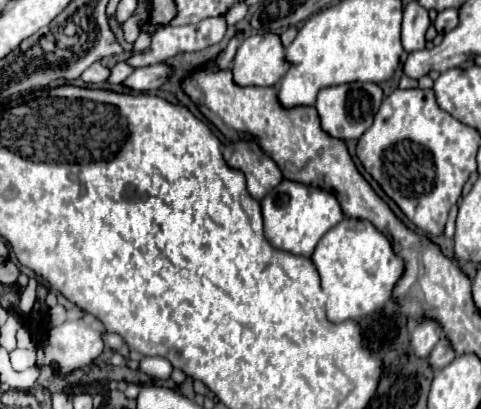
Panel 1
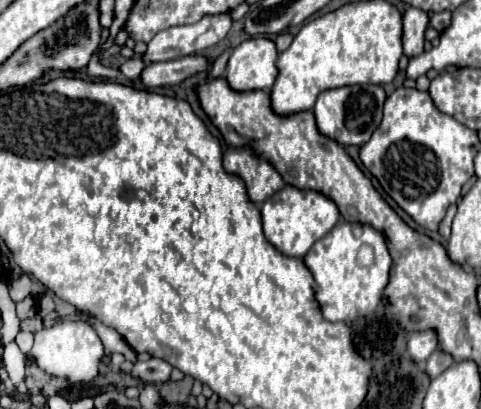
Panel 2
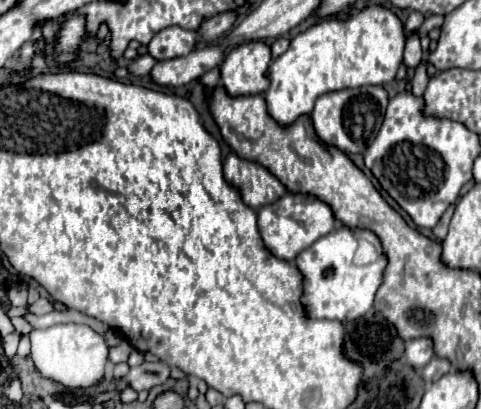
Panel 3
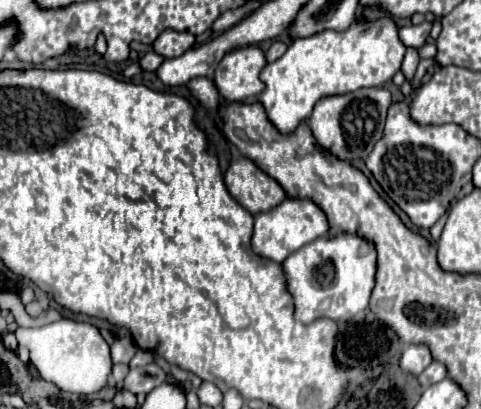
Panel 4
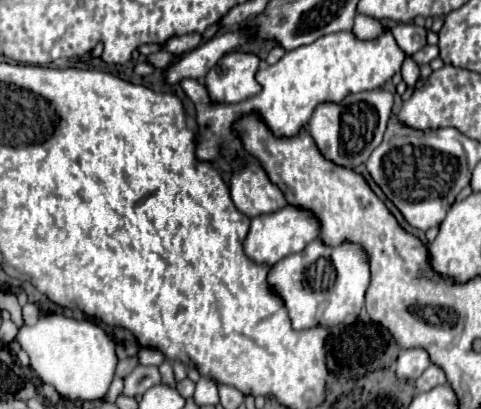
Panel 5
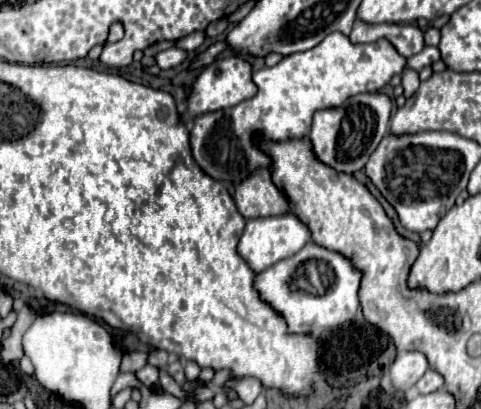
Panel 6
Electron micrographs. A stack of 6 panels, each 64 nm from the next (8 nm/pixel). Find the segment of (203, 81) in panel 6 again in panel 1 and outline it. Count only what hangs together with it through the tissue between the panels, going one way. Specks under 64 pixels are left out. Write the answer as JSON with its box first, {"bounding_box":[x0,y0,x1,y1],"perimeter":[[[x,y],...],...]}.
{"bounding_box":[232,32,290,86],"perimeter":[[[258,32],[242,40],[232,74],[240,86],[274,86],[290,66],[280,36],[274,32]]]}

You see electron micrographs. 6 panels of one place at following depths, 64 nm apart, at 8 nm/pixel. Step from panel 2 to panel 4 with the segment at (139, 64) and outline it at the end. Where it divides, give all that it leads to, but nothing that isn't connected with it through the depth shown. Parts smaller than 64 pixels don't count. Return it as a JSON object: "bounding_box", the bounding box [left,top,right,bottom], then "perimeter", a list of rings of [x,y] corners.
{"bounding_box":[138,52,162,72],"perimeter":[[[148,52],[148,54],[144,54],[140,60],[138,60],[138,64],[140,64],[140,68],[144,70],[144,72],[154,72],[160,64],[162,64],[162,56],[158,56],[158,54],[154,54],[154,52]]]}

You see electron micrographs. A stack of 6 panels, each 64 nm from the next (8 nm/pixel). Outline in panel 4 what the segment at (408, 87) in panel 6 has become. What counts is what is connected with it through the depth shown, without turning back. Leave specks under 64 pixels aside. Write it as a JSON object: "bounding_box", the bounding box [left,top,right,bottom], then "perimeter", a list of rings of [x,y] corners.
{"bounding_box":[402,48,418,80],"perimeter":[[[408,48],[406,50],[406,56],[404,56],[404,62],[402,62],[402,72],[406,76],[406,80],[412,80],[414,72],[416,72],[416,66],[418,66],[418,48]]]}

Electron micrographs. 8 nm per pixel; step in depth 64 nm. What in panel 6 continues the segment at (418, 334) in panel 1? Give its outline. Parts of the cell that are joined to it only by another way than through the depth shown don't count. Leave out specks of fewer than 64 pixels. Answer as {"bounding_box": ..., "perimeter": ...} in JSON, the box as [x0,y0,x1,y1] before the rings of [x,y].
{"bounding_box":[390,352,430,392],"perimeter":[[[400,352],[392,364],[392,370],[390,370],[392,384],[400,392],[406,392],[420,380],[420,376],[428,368],[430,368],[428,358],[422,352]]]}

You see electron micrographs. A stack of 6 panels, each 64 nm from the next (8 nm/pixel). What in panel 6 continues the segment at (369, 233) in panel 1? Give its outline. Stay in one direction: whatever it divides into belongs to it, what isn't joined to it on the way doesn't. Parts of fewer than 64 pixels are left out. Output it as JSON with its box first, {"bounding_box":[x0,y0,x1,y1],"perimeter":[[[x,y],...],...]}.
{"bounding_box":[254,242,362,332],"perimeter":[[[308,242],[298,254],[276,262],[262,270],[254,286],[260,296],[272,304],[288,322],[288,332],[322,332],[346,322],[346,316],[354,316],[360,310],[360,280],[362,272],[348,260],[348,256]]]}

